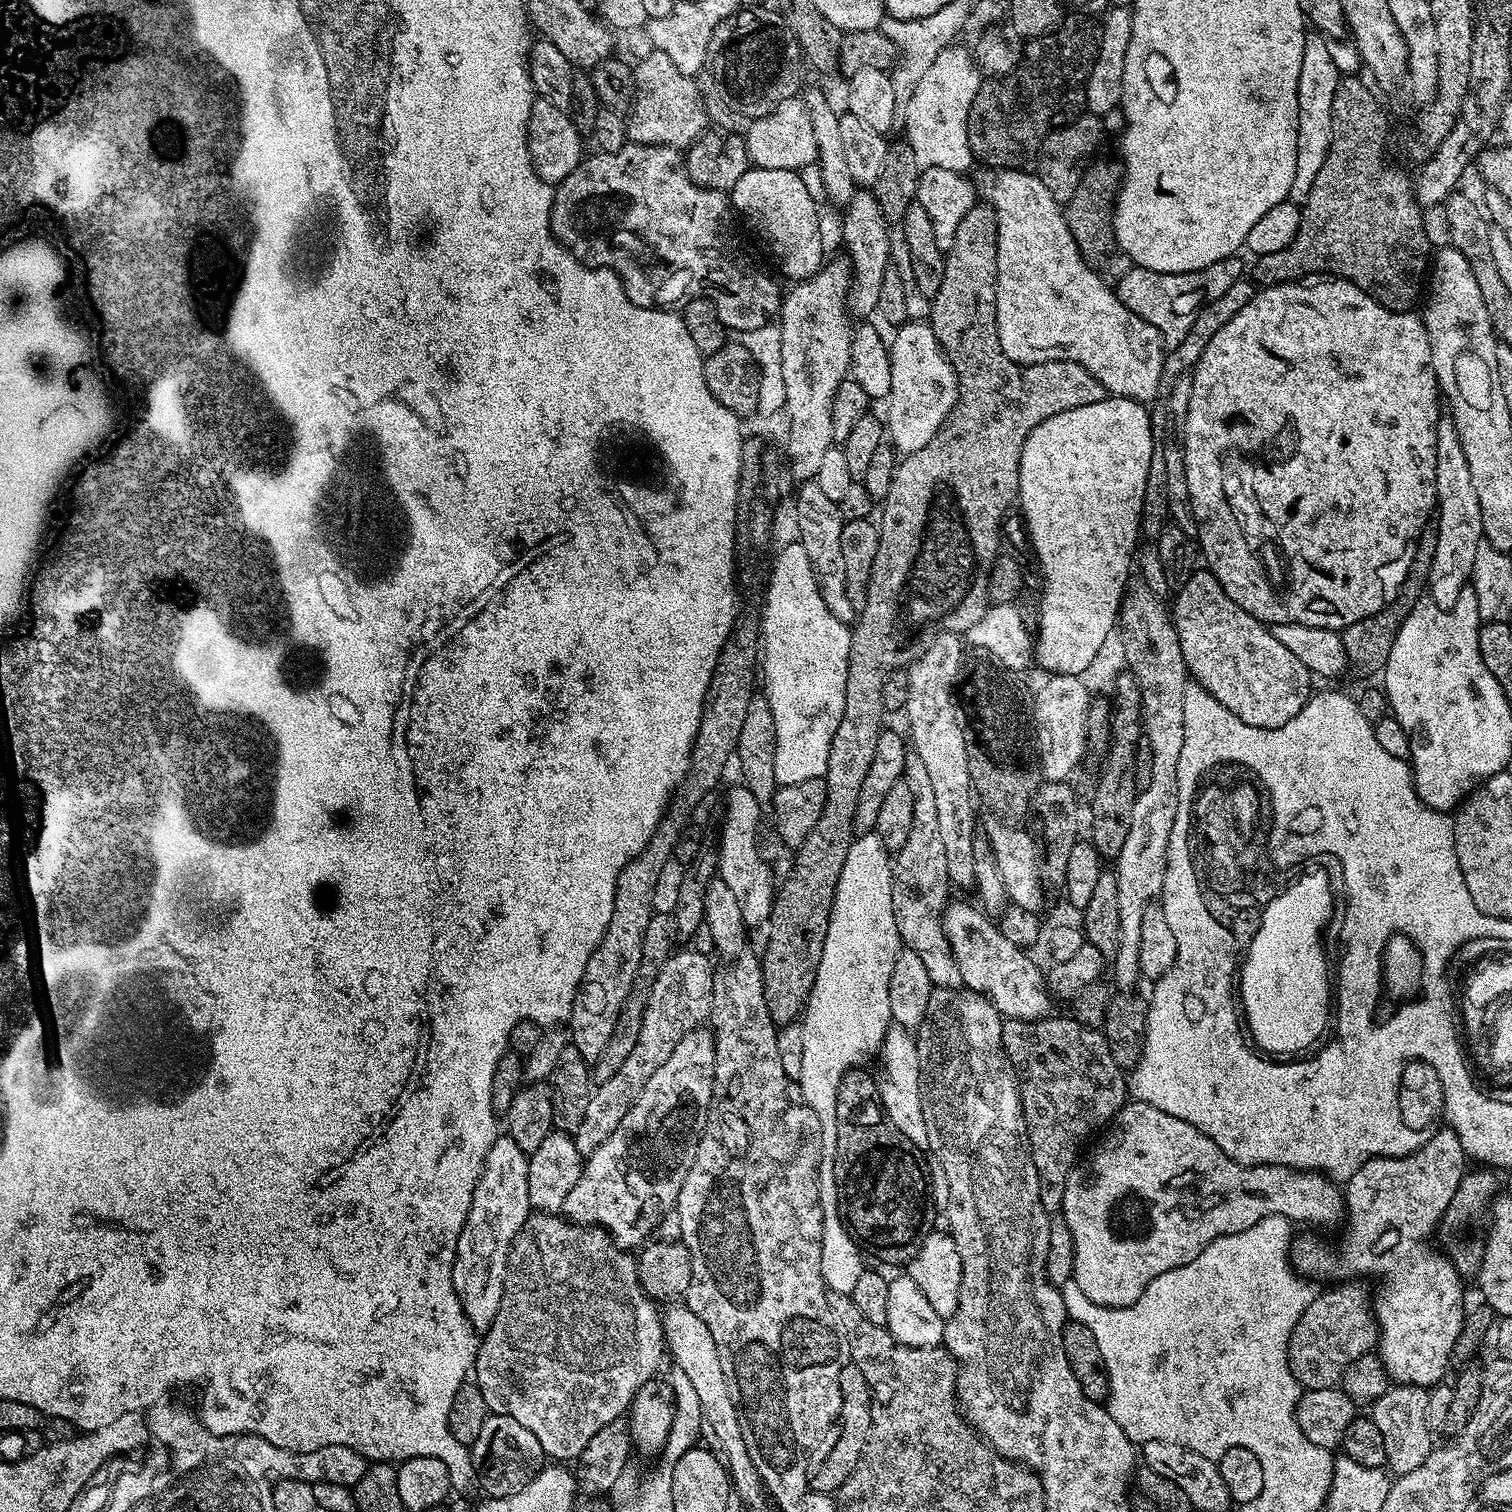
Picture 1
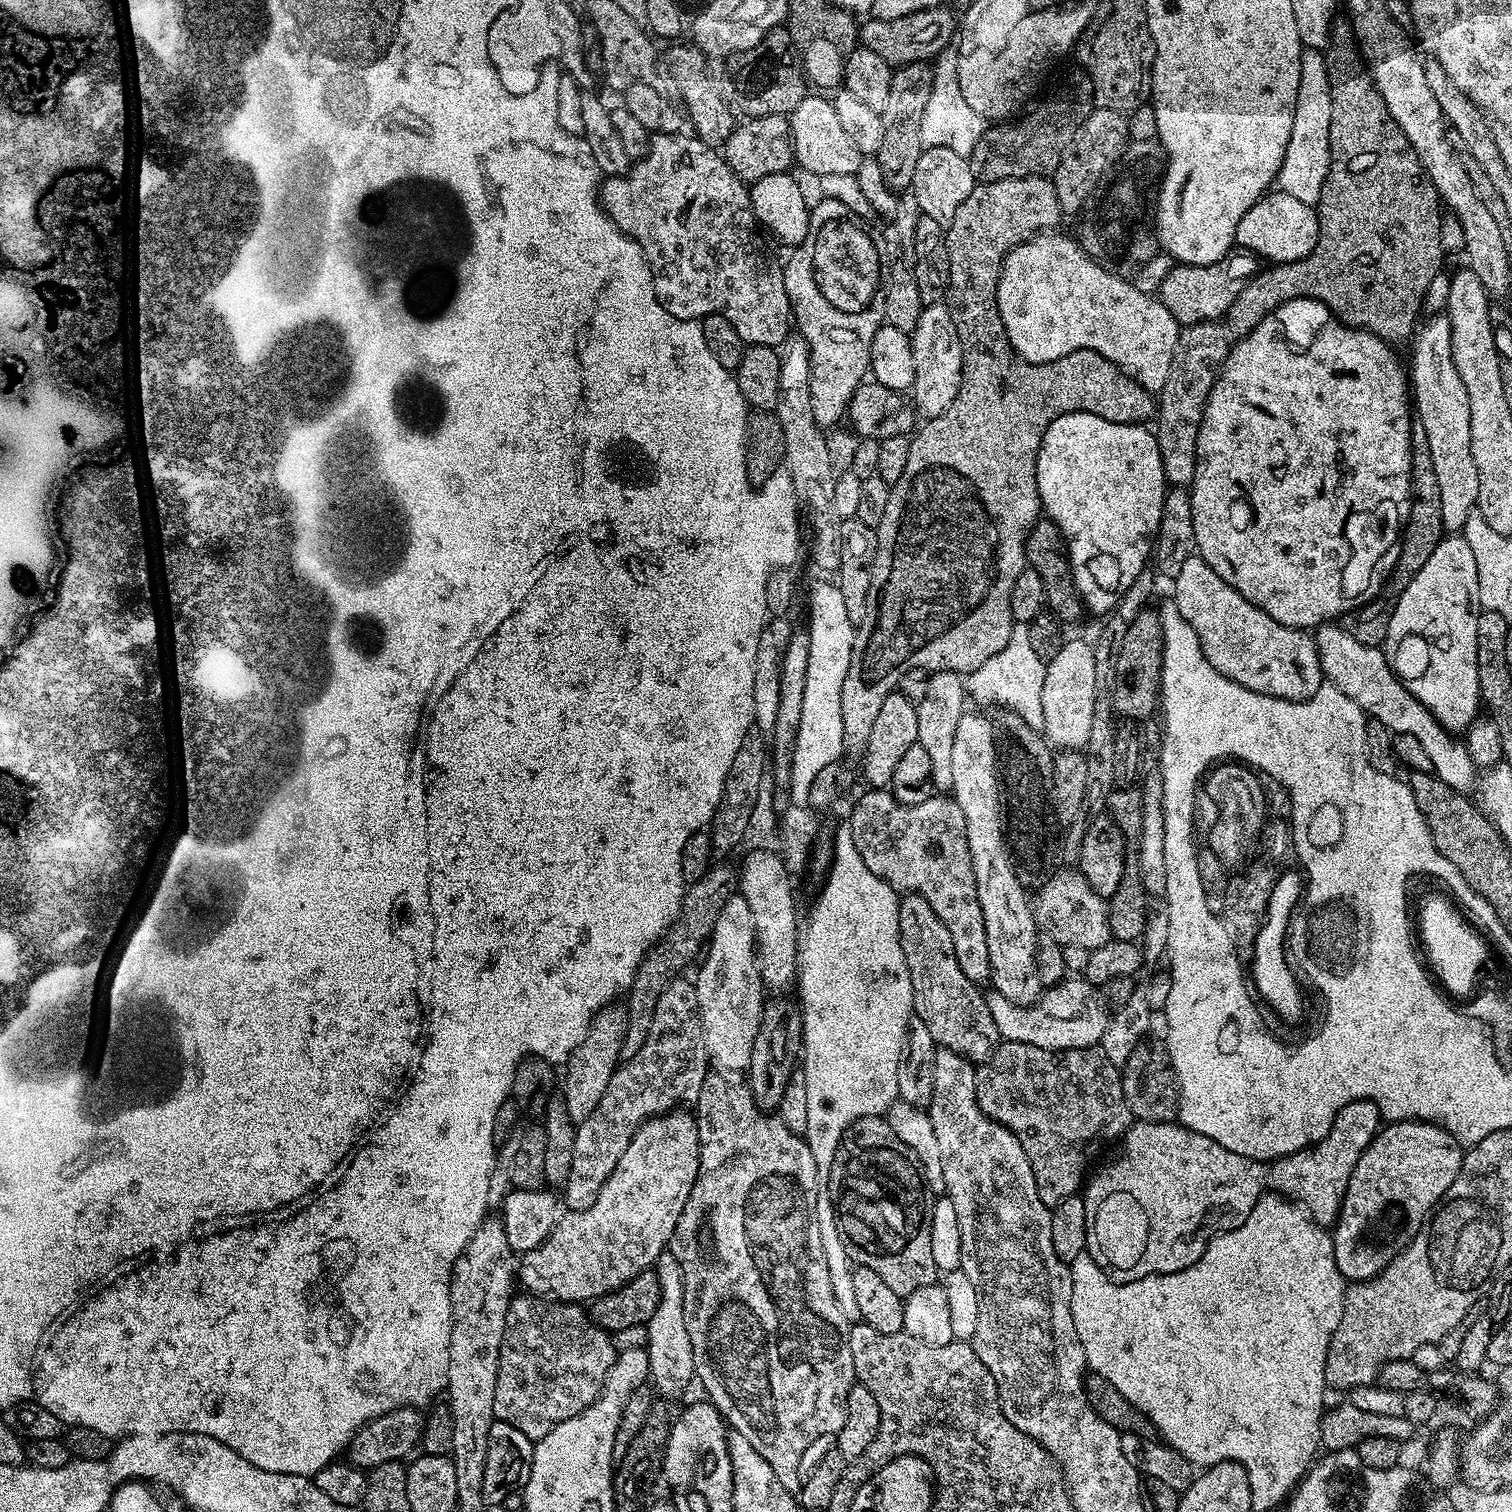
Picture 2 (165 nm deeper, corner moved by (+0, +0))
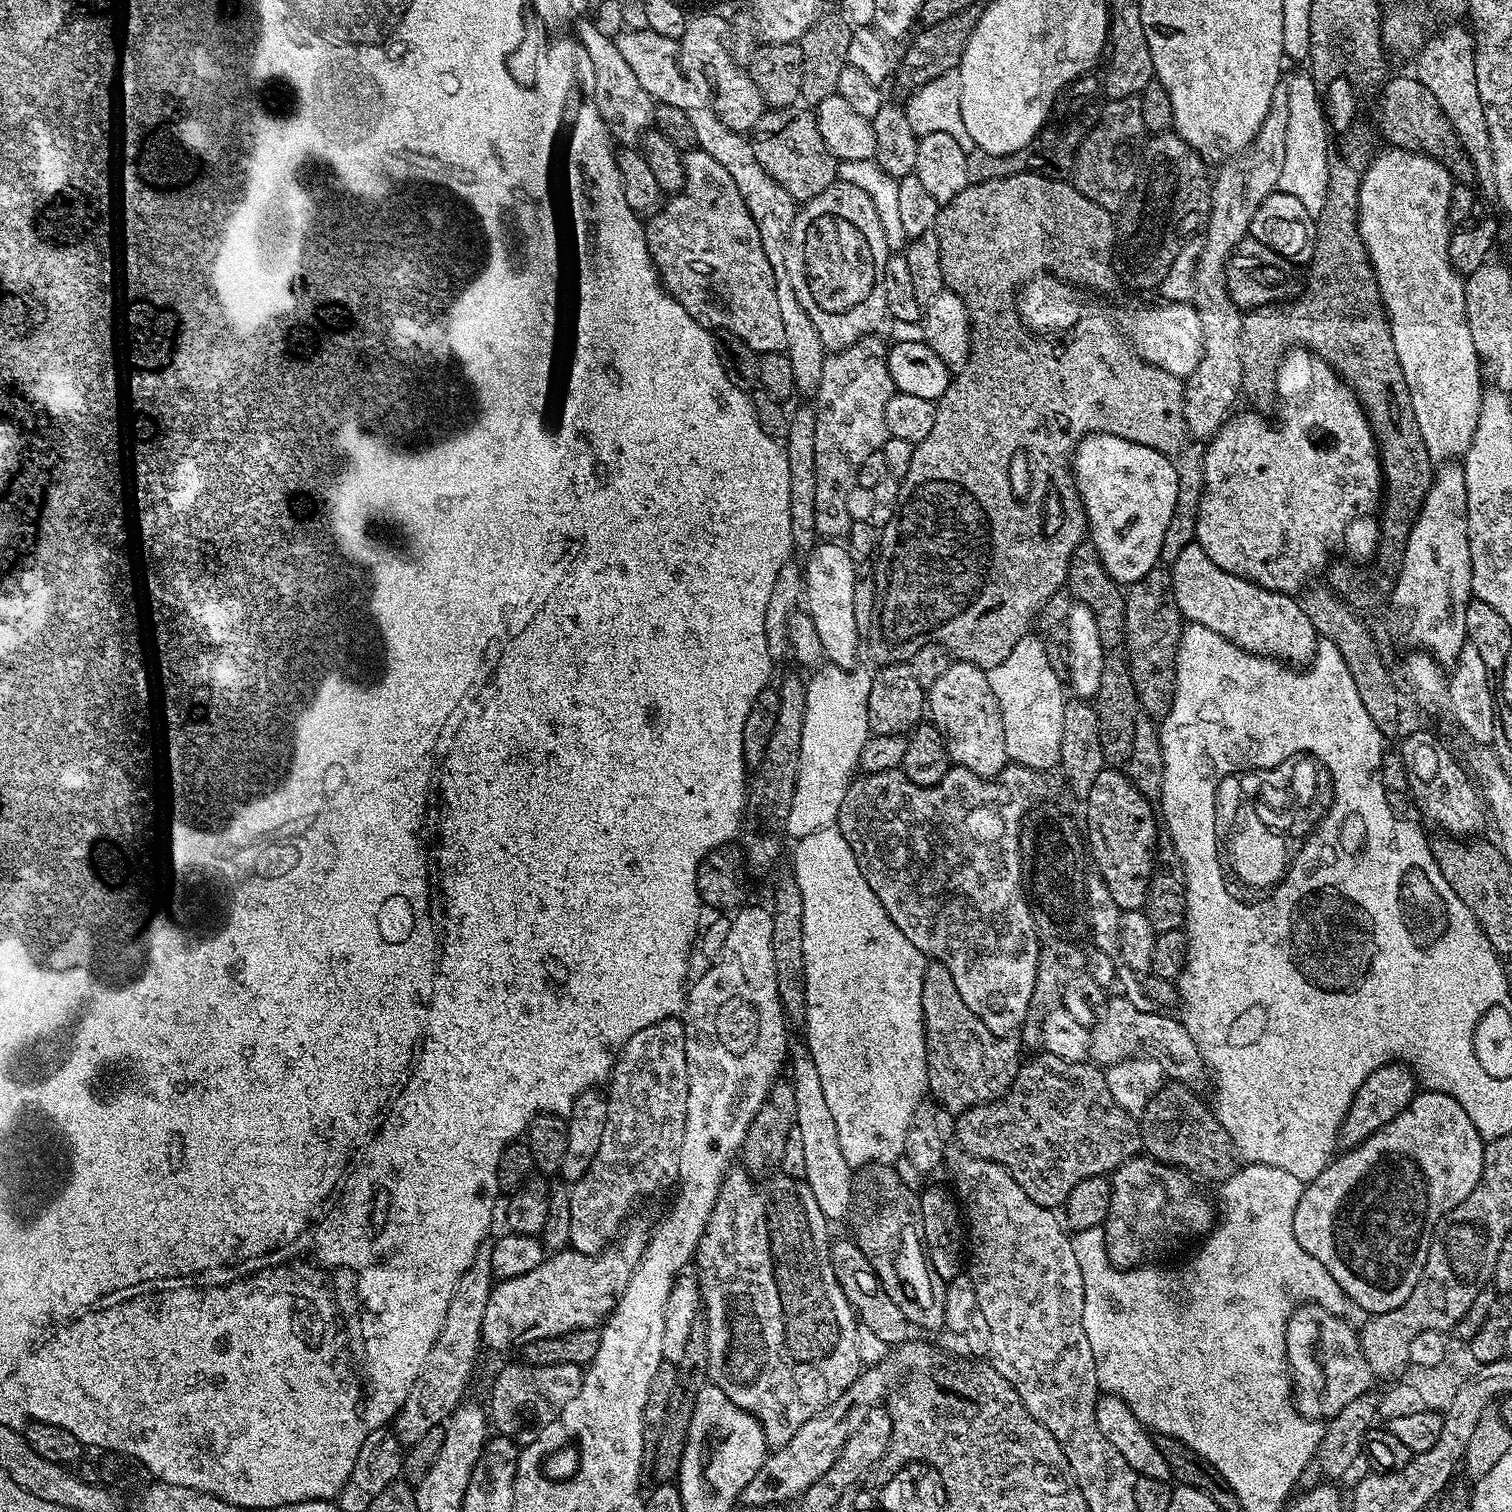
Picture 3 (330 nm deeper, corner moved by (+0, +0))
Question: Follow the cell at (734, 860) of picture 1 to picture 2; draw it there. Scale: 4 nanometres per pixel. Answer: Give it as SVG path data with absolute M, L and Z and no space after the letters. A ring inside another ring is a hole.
M754 849L746 856L744 865L738 868L738 892L746 898L746 906L750 906L750 914L754 917L758 974L769 993L784 994L798 980L796 944L800 940L800 928L798 920L796 924L796 900L792 897L794 880L778 854L766 849Z

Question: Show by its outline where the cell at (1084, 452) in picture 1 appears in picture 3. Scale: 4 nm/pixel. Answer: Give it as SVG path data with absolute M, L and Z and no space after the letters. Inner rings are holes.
M1092 432L1080 439L1076 446L1072 475L1076 477L1076 489L1084 504L1084 513L1088 515L1090 542L1098 550L1102 566L1106 566L1110 578L1127 586L1150 574L1150 570L1161 563L1162 538L1166 538L1166 526L1170 526L1174 502L1178 502L1178 470L1173 457L1114 434Z

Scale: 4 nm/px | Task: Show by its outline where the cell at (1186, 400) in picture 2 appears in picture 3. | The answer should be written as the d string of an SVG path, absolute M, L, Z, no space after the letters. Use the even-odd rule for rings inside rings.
M1281 86L1274 90L1274 98L1270 102L1270 110L1266 114L1266 118L1262 122L1262 126L1258 130L1256 137L1252 139L1251 144L1244 149L1243 152L1231 157L1223 165L1224 170L1214 176L1214 183L1212 186L1212 209L1210 210L1210 222L1208 227L1204 229L1202 233L1202 254L1198 256L1198 266L1194 272L1194 288L1195 294L1192 299L1192 305L1196 309L1196 313L1201 319L1202 325L1202 336L1203 336L1203 350L1204 354L1199 360L1198 366L1195 367L1193 374L1185 379L1184 394L1183 394L1183 414L1186 417L1186 424L1189 430L1189 435L1197 441L1204 442L1211 439L1216 434L1221 425L1224 424L1226 419L1231 413L1230 408L1233 406L1237 396L1241 395L1243 388L1242 382L1242 358L1241 358L1241 322L1243 320L1243 311L1237 307L1235 302L1229 296L1228 283L1226 282L1226 266L1228 265L1228 259L1232 257L1232 252L1238 246L1238 242L1242 242L1249 235L1248 227L1250 222L1254 218L1254 214L1258 214L1258 206L1262 206L1262 202L1266 202L1266 198L1272 192L1278 189L1278 178L1282 178L1282 165L1286 162L1286 134L1288 133L1288 125L1290 119L1290 102L1288 101L1288 90L1287 87Z

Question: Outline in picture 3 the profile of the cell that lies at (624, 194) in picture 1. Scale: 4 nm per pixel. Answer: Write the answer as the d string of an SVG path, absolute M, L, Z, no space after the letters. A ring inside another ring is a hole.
M702 150L684 152L684 191L677 192L647 221L648 249L668 293L679 301L700 325L709 330L738 334L758 353L787 353L786 325L778 307L778 286L770 258L762 246L758 226L730 174Z

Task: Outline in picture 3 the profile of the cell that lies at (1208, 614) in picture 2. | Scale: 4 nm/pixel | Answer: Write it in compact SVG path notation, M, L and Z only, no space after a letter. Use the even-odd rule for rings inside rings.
M1195 542L1178 554L1170 571L1174 602L1178 602L1178 610L1187 623L1206 626L1214 630L1214 634L1256 656L1266 656L1292 666L1304 666L1311 661L1318 643L1316 627L1300 608L1295 595L1271 592L1254 582L1226 574L1226 570L1210 562L1206 550Z

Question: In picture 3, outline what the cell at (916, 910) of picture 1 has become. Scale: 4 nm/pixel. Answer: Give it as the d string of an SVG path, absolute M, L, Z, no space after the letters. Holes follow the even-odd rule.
M929 963L922 982L922 1018L928 1051L928 1090L931 1099L953 1114L965 1112L979 1104L999 1100L1012 1087L1022 1055L1015 1039L995 1036L962 1002L954 978L944 964Z

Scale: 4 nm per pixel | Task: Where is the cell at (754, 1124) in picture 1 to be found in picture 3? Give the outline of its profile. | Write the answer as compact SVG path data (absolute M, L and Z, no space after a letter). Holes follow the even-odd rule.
M743 1170L729 1171L718 1190L714 1208L710 1210L710 1218L706 1222L706 1228L702 1230L694 1255L694 1268L700 1271L698 1283L701 1287L702 1323L708 1347L708 1380L716 1384L718 1390L722 1390L722 1394L726 1394L726 1398L734 1402L734 1406L746 1410L760 1423L769 1449L772 1450L786 1446L786 1442L794 1438L794 1430L798 1430L802 1422L814 1418L814 1414L830 1406L830 1402L841 1396L862 1371L856 1341L856 1313L853 1312L846 1294L842 1294L842 1286L838 1286L838 1278L832 1265L830 1235L828 1236L830 1221L822 1214L818 1202L814 1199L814 1190L810 1190L807 1180L783 1174L776 1175L757 1182Z

